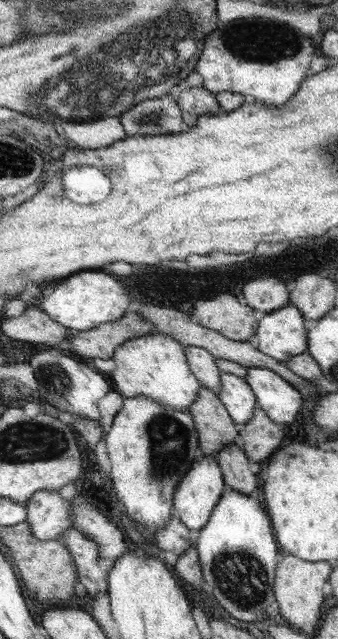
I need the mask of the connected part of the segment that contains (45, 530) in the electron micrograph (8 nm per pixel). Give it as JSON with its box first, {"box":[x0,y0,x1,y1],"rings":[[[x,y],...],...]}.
{"box":[25,490,72,541],"rings":[[[58,490],[35,492],[25,506],[26,522],[41,541],[60,539],[63,531],[71,528],[72,500],[62,498]]]}

